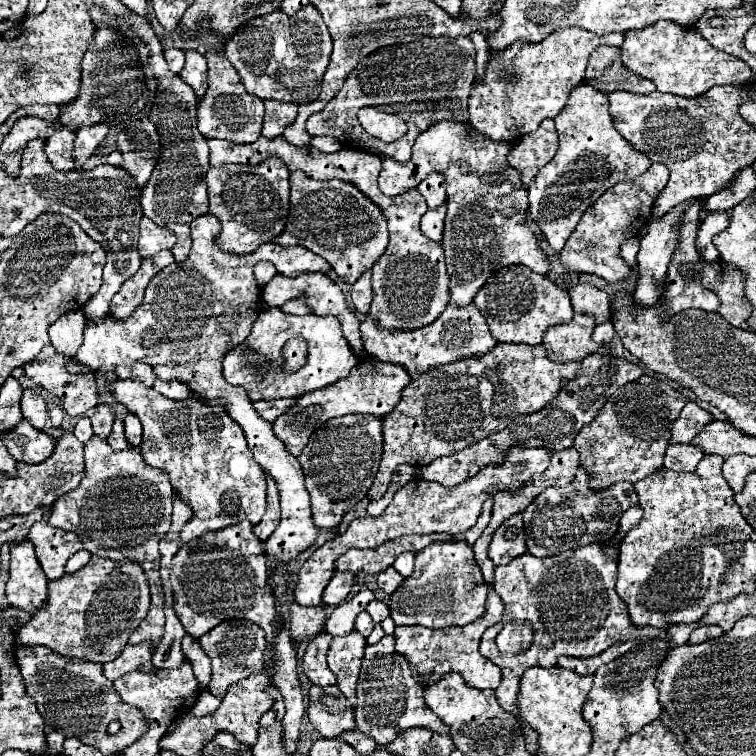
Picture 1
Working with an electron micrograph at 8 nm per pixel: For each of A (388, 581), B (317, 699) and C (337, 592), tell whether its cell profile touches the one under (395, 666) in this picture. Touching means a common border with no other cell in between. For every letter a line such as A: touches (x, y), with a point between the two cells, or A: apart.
A: apart
B: touches (354, 719)
C: apart

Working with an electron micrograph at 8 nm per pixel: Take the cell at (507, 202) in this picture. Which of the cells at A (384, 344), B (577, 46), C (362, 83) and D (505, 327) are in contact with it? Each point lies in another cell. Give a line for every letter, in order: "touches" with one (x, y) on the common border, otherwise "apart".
A: touches (460, 304)
B: touches (489, 136)
C: touches (419, 135)
D: touches (508, 266)

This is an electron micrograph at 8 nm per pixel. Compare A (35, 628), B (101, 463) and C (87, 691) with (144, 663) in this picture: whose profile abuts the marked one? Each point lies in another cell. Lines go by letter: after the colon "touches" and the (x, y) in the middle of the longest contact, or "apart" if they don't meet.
A: touches (118, 656)
B: touches (137, 643)
C: touches (105, 675)

